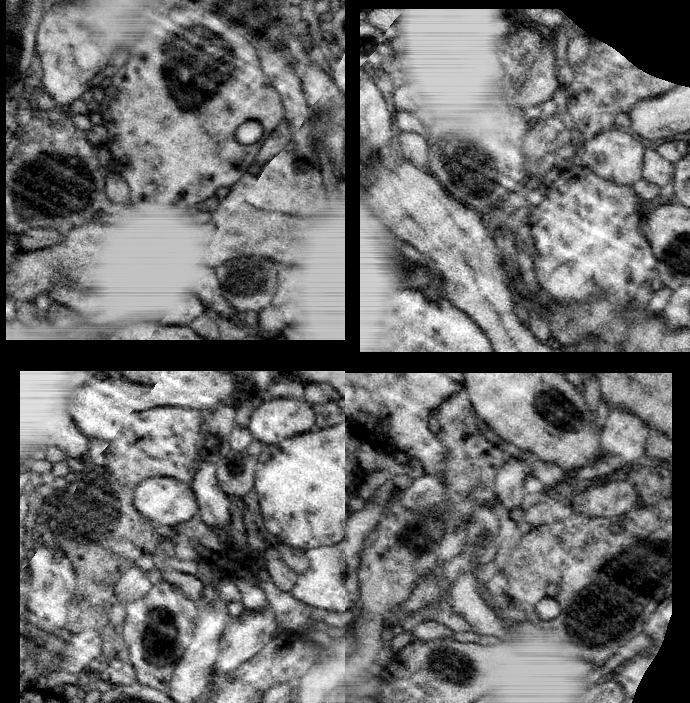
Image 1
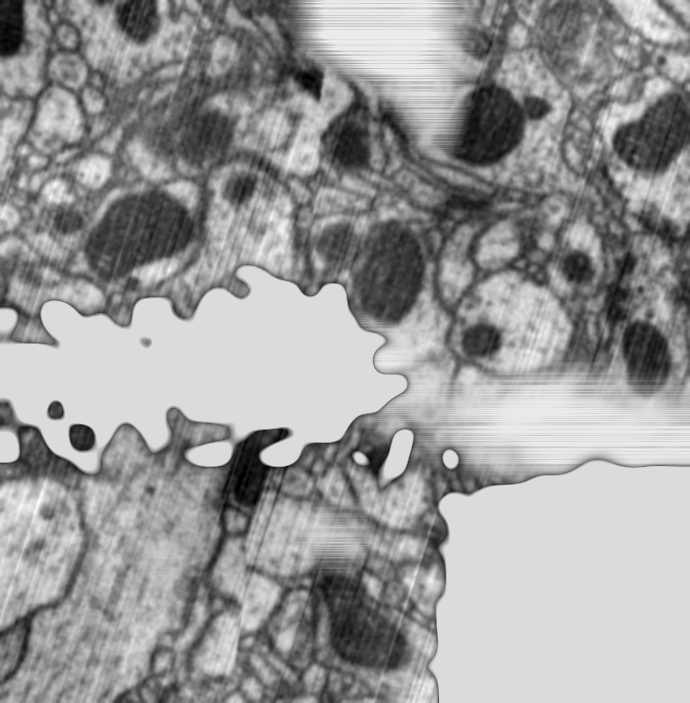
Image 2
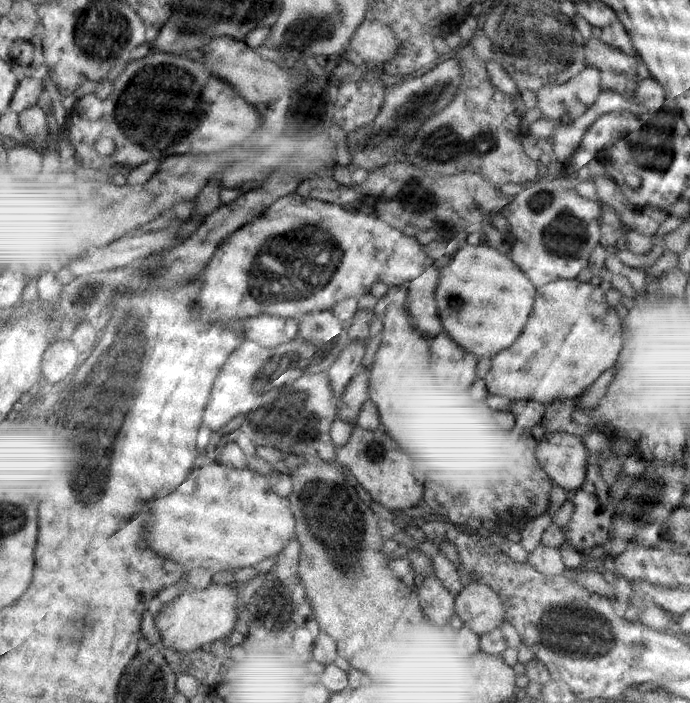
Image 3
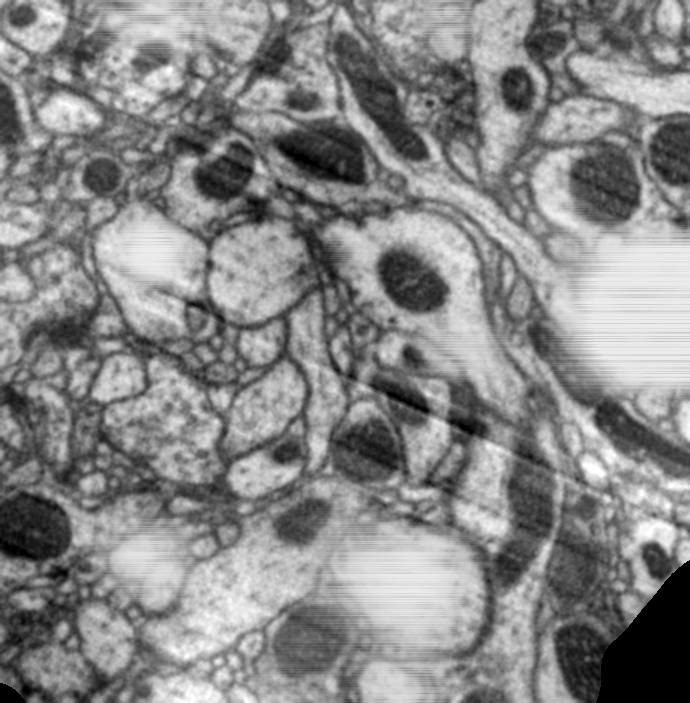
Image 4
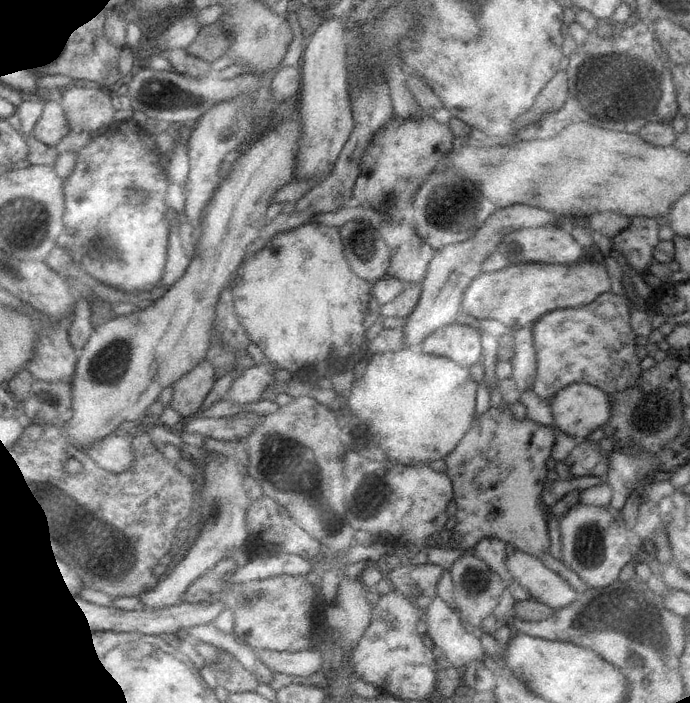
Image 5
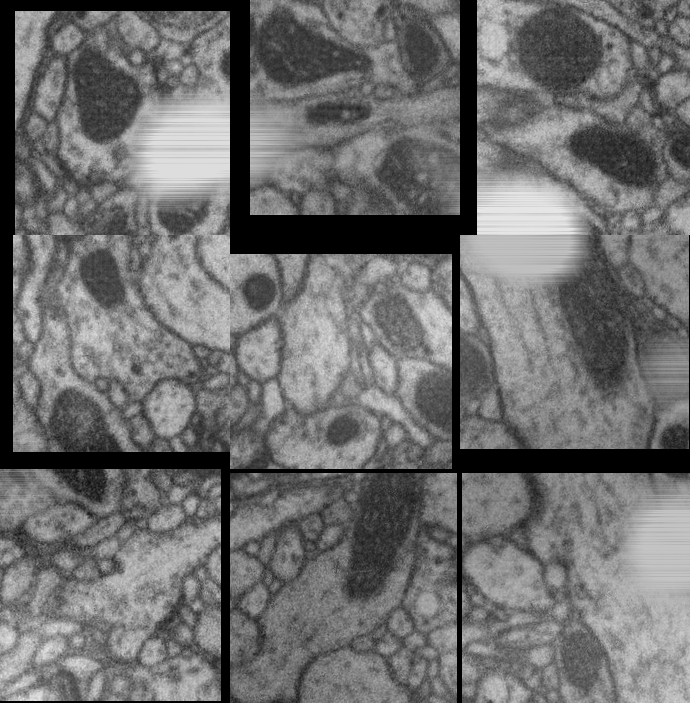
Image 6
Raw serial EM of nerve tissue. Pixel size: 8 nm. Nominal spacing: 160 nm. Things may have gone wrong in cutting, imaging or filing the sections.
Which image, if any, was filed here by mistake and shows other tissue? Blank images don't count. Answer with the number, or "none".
none

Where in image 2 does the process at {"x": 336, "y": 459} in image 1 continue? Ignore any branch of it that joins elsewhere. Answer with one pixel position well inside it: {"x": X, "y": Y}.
{"x": 507, "y": 325}

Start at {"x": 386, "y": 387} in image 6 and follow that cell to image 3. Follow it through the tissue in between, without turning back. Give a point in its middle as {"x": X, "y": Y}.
{"x": 350, "y": 362}

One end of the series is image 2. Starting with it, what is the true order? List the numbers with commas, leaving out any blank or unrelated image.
2, 6, 3, 4, 5, 1

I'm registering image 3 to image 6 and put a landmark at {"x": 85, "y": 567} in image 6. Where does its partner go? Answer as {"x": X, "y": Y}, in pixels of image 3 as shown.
{"x": 631, "y": 608}

